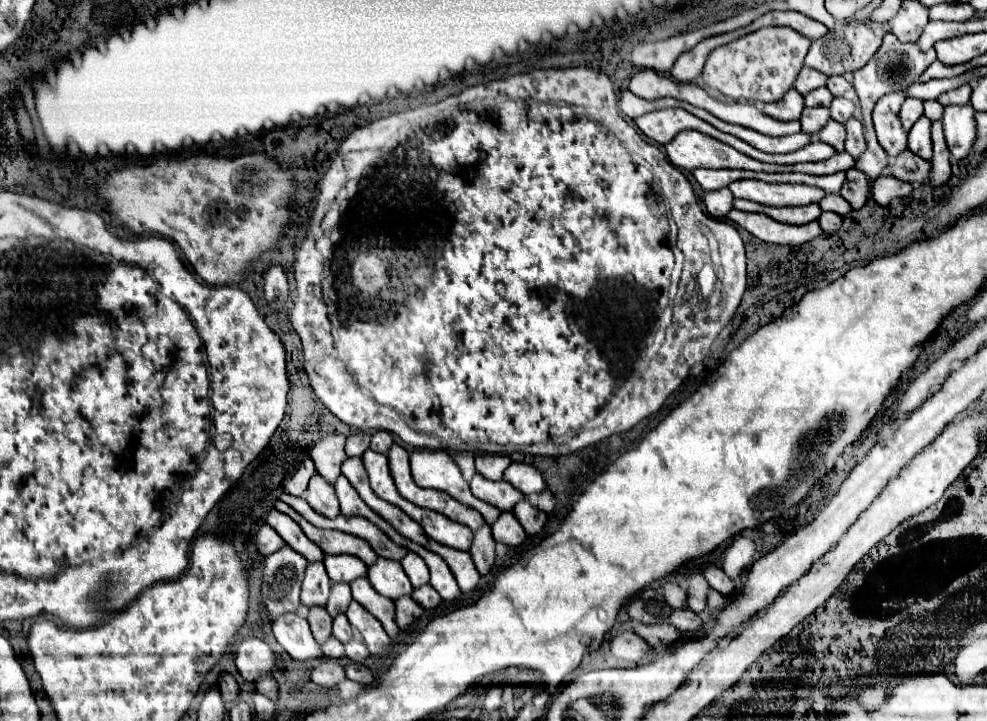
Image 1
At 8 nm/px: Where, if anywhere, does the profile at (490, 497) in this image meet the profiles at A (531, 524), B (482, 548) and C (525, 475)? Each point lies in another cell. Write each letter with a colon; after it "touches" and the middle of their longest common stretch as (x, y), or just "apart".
A: touches (518, 502)
B: apart
C: touches (515, 487)

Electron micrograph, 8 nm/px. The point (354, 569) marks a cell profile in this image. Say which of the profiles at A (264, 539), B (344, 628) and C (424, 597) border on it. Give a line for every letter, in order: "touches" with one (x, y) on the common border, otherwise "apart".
A: apart
B: apart
C: apart

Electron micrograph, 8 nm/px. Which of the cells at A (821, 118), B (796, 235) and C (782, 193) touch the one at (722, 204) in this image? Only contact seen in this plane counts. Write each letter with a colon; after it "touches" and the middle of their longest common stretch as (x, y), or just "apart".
A: apart
B: touches (728, 213)
C: touches (731, 192)

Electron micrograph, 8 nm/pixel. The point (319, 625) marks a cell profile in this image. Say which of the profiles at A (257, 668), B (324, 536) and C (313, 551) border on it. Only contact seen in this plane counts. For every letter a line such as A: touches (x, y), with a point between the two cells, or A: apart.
A: apart
B: apart
C: apart

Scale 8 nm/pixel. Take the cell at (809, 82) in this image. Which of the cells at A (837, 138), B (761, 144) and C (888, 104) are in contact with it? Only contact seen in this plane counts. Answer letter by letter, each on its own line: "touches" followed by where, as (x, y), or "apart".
A: apart
B: apart
C: apart

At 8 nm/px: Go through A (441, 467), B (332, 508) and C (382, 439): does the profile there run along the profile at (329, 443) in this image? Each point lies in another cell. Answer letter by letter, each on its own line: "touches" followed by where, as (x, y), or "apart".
A: apart
B: touches (324, 478)
C: apart

